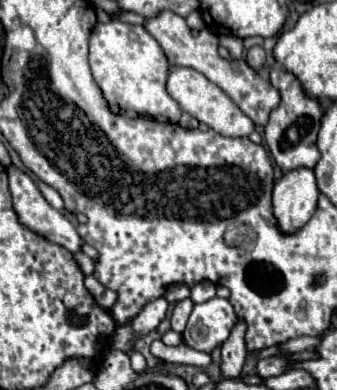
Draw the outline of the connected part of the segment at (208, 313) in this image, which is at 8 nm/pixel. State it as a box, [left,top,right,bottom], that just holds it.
[183,296,239,352]

